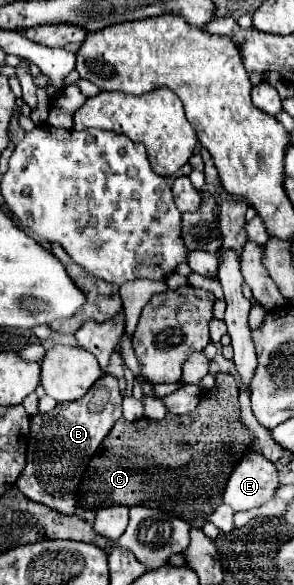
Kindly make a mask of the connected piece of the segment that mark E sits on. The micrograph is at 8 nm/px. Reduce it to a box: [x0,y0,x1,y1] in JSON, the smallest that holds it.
[223,451,277,511]

